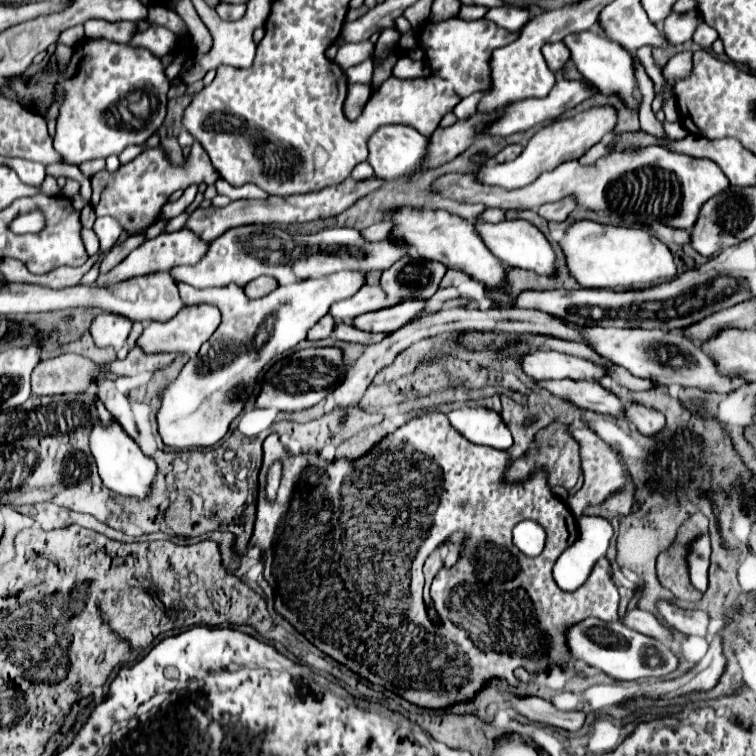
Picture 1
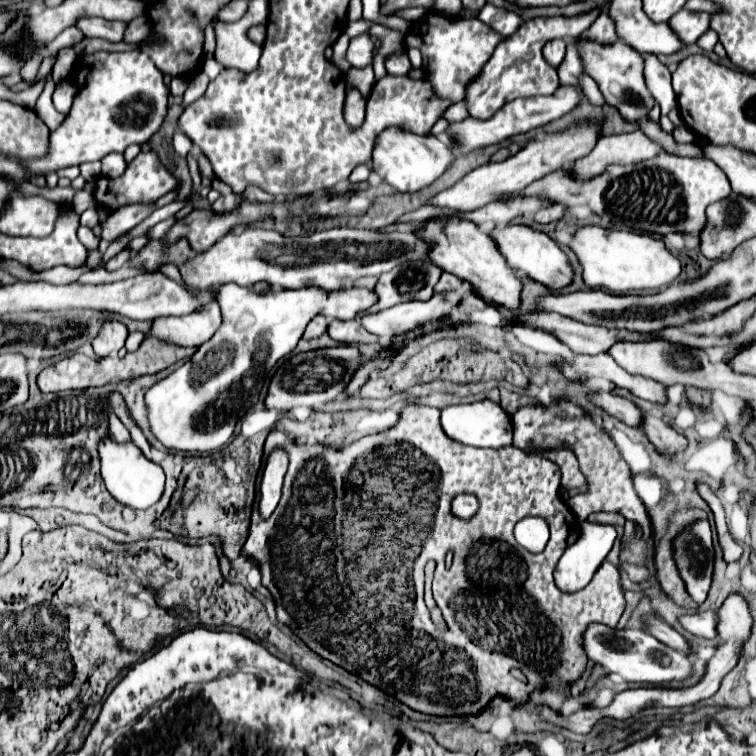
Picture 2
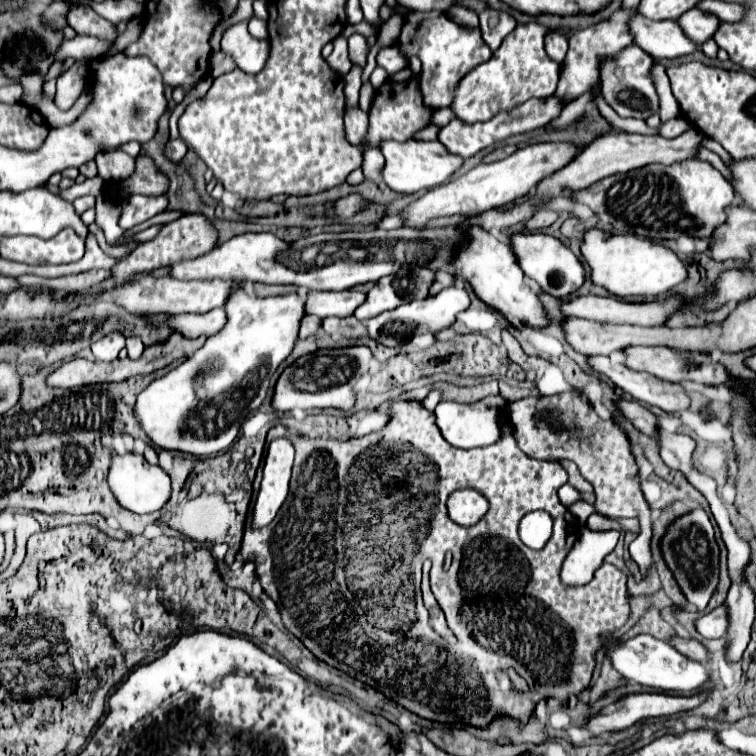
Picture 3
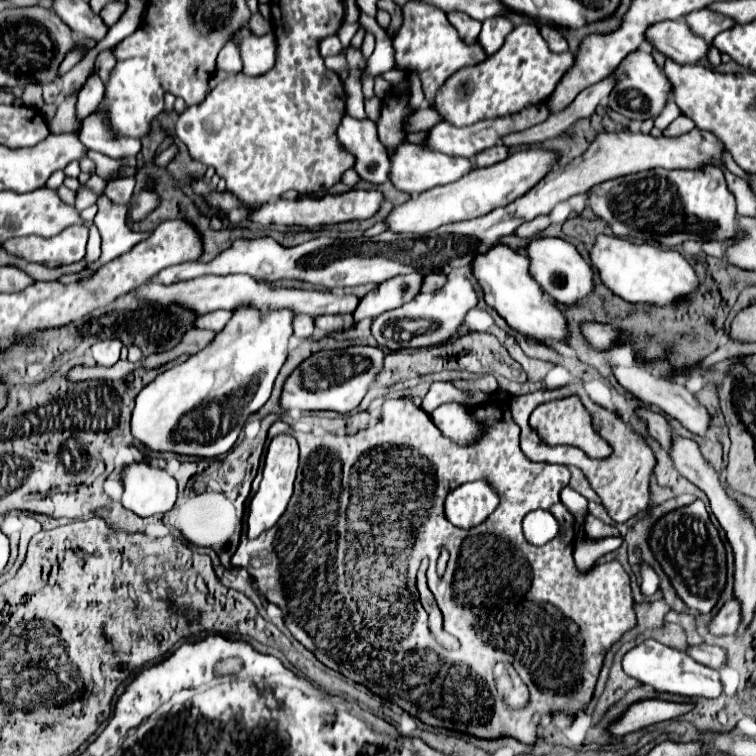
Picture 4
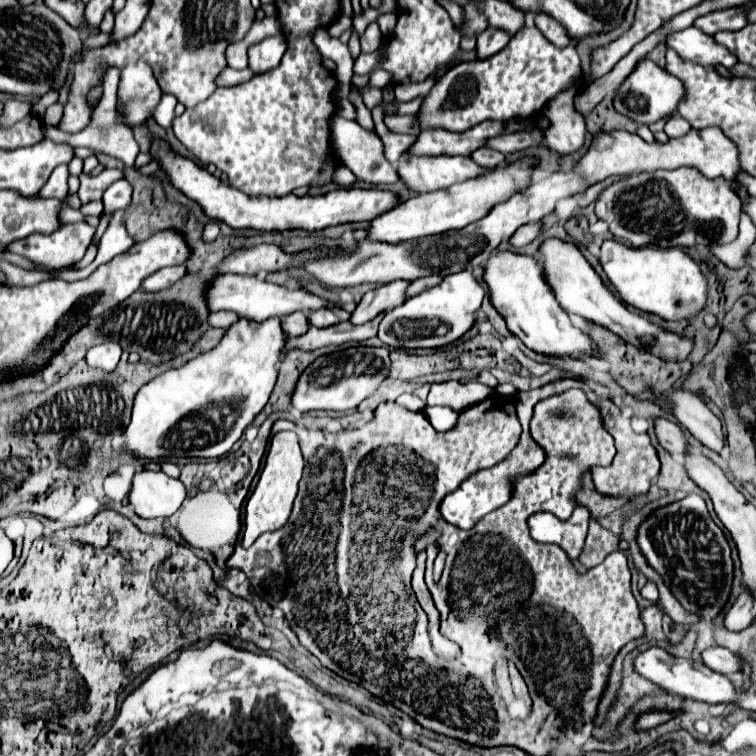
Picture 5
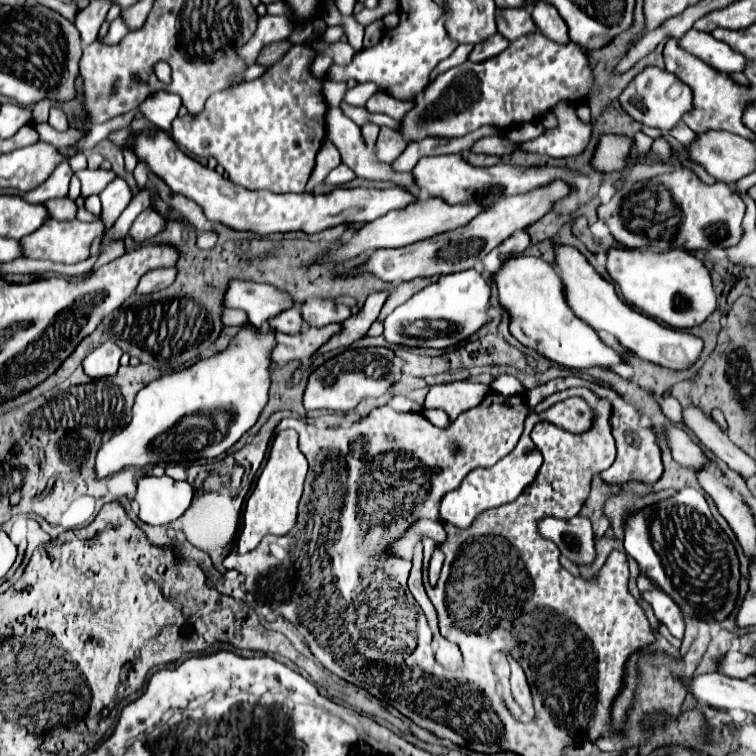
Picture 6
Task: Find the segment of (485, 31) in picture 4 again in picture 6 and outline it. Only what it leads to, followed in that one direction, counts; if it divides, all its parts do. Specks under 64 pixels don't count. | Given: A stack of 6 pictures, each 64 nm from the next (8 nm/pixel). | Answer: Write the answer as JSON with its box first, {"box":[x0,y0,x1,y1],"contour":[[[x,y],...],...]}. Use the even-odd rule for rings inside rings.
{"box":[468,34,510,62],"contour":[[[500,34],[490,36],[490,40],[484,40],[484,42],[480,42],[480,44],[474,46],[474,50],[472,50],[472,54],[470,54],[468,60],[472,60],[472,62],[484,62],[484,60],[488,60],[492,56],[498,56],[502,50],[508,48],[508,44],[510,42],[504,40],[504,36],[500,36]]]}

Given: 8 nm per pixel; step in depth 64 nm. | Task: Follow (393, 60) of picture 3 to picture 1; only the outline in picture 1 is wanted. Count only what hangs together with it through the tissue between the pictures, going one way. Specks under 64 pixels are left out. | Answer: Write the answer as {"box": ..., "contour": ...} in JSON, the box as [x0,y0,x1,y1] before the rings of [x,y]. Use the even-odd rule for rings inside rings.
{"box":[394,54,432,80],"contour":[[[404,54],[394,66],[394,76],[408,80],[408,78],[418,78],[418,76],[432,76],[432,72],[428,72],[426,60],[412,60],[410,56]]]}

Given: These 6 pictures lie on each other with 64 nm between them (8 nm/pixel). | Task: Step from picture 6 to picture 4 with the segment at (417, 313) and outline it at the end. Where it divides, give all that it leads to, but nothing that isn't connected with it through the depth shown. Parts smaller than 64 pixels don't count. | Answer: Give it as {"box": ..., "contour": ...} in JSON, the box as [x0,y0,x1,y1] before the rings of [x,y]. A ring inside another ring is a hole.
{"box":[372,278,478,350],"contour":[[[450,278],[448,284],[432,294],[418,294],[408,304],[402,304],[400,308],[388,310],[372,320],[372,336],[382,348],[388,350],[400,350],[406,346],[434,346],[440,342],[446,342],[452,334],[458,332],[458,328],[464,322],[464,316],[470,308],[474,308],[478,302],[478,294],[474,290],[474,284],[464,278]]]}

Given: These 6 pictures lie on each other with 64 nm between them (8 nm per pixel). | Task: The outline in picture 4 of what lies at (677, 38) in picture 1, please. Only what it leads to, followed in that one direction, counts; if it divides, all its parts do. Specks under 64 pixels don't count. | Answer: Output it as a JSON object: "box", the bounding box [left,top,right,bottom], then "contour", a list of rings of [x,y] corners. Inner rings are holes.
{"box":[684,8,736,42],"contour":[[[708,8],[688,12],[684,16],[684,20],[686,20],[688,28],[692,28],[692,32],[696,32],[696,36],[704,36],[704,40],[708,40],[708,42],[712,42],[718,32],[728,30],[728,28],[732,28],[736,24],[728,16],[722,16],[718,12],[708,10]]]}

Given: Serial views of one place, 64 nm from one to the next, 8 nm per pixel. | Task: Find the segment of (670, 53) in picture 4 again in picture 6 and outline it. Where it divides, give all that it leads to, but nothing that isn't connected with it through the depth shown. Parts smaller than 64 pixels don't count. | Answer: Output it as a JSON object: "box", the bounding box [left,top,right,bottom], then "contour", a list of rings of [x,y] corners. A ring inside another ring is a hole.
{"box":[678,30,746,72],"contour":[[[688,30],[680,40],[678,40],[680,48],[684,48],[688,54],[708,62],[712,68],[720,70],[720,72],[742,72],[746,58],[738,52],[734,52],[728,44],[716,40],[712,34],[708,32],[700,32],[700,30]]]}

